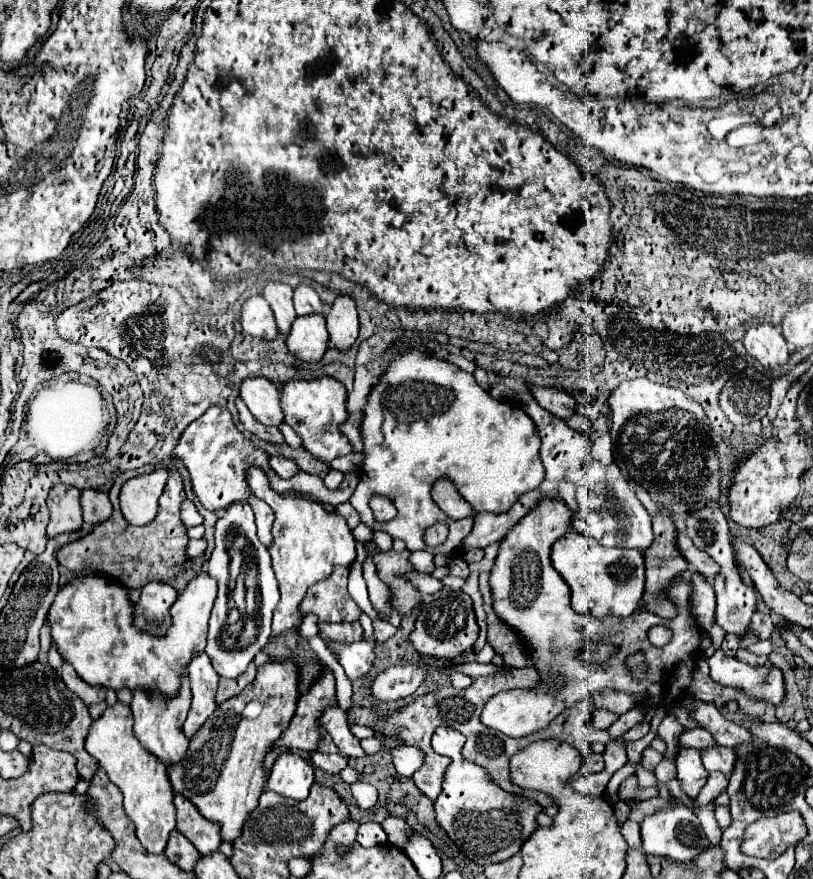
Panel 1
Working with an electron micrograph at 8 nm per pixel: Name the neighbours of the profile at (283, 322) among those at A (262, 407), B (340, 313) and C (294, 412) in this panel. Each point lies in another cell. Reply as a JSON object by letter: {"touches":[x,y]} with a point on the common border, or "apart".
{"A":"apart","B":"apart","C":"apart"}

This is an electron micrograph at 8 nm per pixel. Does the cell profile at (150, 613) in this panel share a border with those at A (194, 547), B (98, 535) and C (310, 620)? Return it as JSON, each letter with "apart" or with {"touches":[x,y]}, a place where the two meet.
{"A":"apart","B":{"touches":[151,581]},"C":"apart"}

